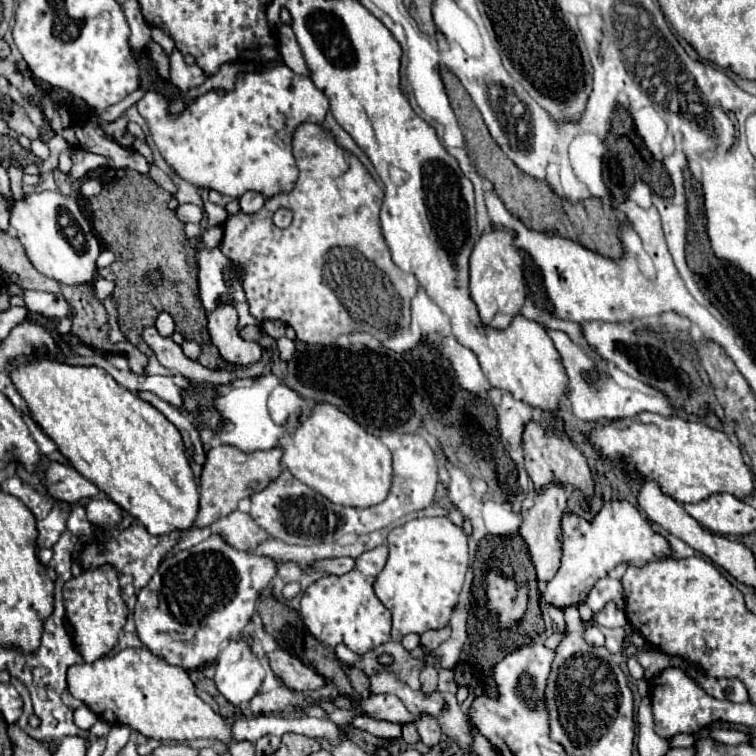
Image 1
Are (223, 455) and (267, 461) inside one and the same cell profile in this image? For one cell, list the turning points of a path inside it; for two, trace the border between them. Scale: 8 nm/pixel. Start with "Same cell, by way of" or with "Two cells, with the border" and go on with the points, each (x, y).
Same cell, by way of (251, 477)

